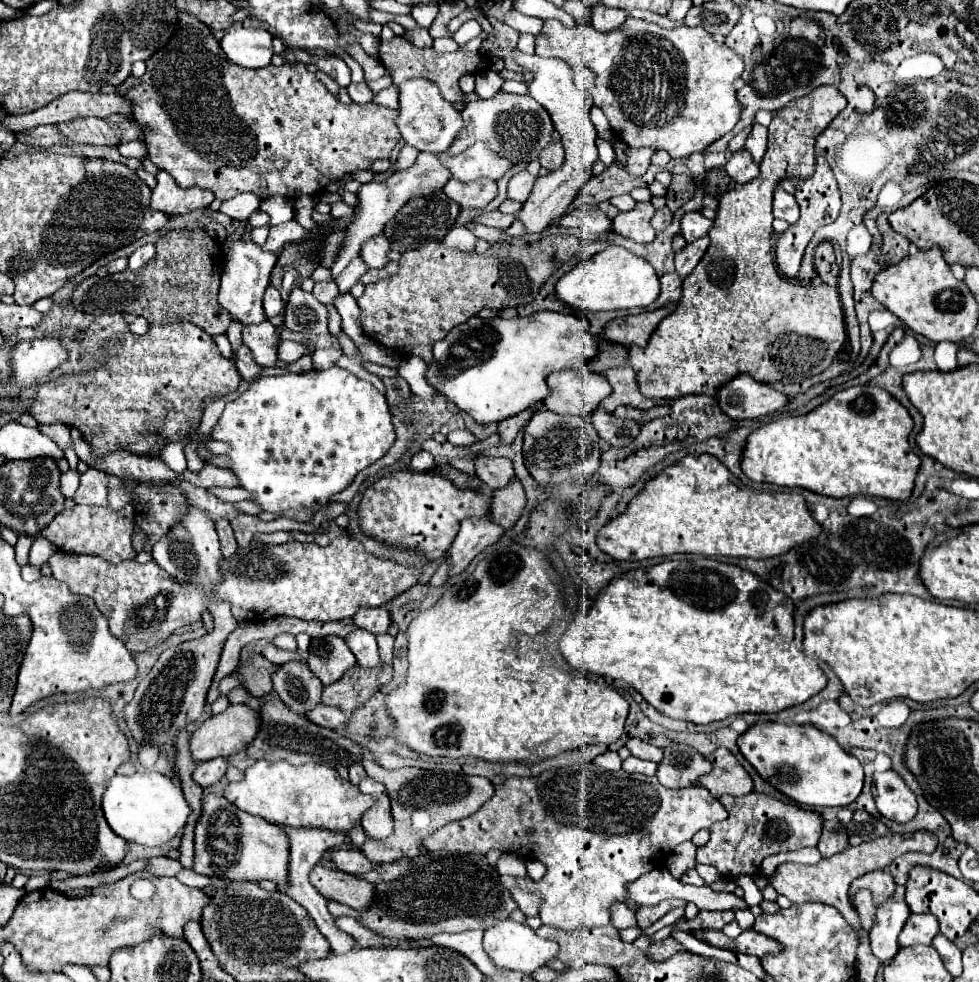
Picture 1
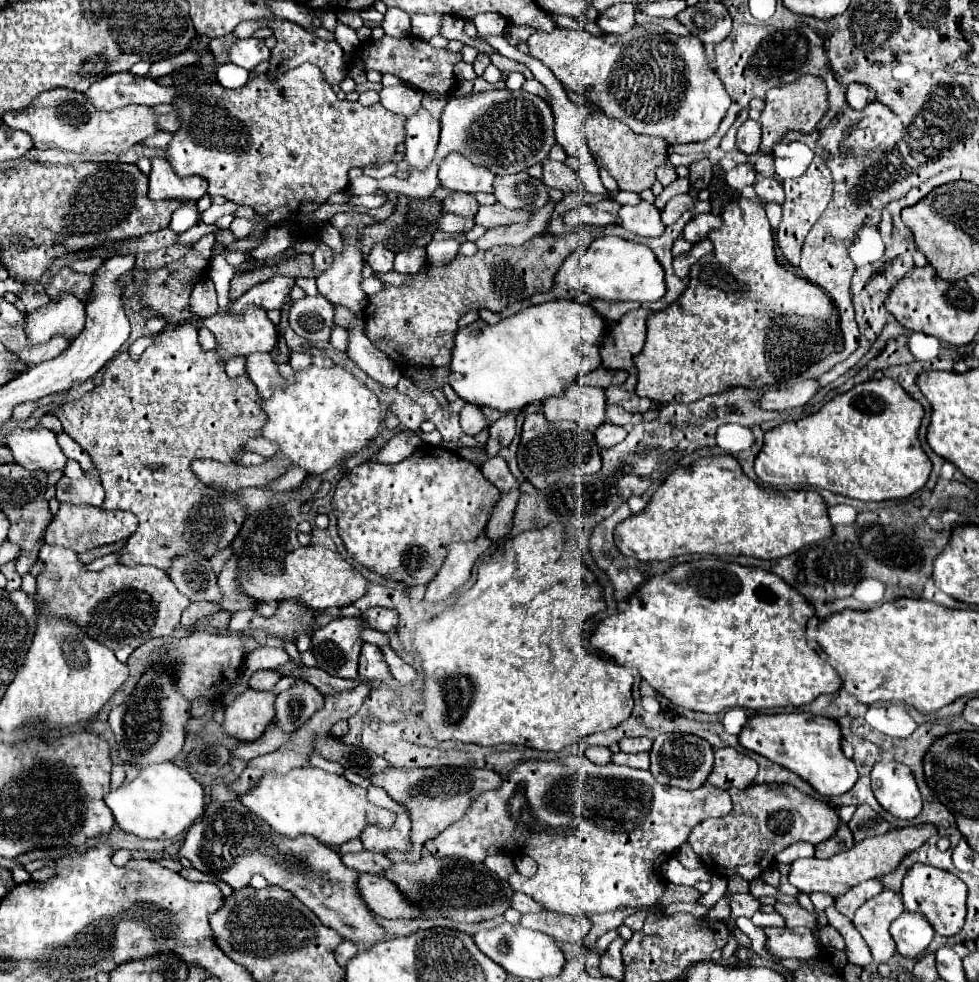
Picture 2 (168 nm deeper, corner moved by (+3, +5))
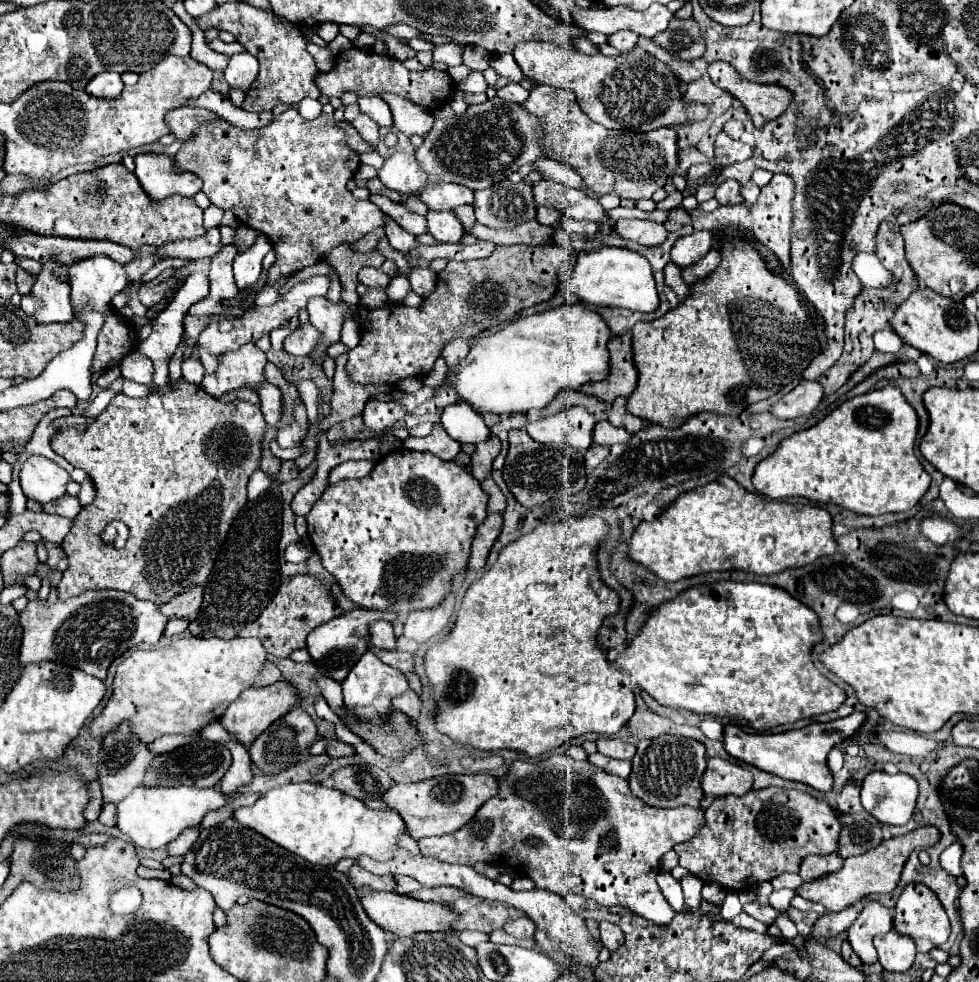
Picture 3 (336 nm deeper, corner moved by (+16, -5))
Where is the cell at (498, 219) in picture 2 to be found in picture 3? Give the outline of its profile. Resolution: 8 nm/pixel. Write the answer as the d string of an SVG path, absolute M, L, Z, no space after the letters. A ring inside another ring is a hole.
M528 221L520 227L514 227L514 229L490 229L490 227L484 227L480 223L476 223L472 227L472 235L476 239L484 239L484 241L492 241L496 245L516 245L516 243L522 243L522 245L544 245L550 235L552 235L552 227L546 227L546 225L540 225L538 221Z

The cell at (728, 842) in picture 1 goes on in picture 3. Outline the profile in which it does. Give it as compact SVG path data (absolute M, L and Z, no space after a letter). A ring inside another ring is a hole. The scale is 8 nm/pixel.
M766 787L760 791L750 791L748 795L720 797L704 811L704 825L694 835L694 839L680 843L674 851L680 857L680 865L704 883L720 883L724 889L744 891L756 889L762 881L772 881L782 873L798 873L800 863L808 855L830 855L838 847L838 835L842 831L840 813L834 811L826 801L820 801L808 793Z

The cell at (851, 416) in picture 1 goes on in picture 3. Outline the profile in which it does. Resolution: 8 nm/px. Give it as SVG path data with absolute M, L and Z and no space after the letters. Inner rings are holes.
M892 385L874 389L866 395L858 395L842 403L814 427L808 427L784 439L770 457L756 465L752 483L758 493L770 499L804 497L816 503L834 503L858 515L876 517L884 513L908 511L924 497L932 481L914 453L916 435L918 415L914 407L906 403L902 391Z

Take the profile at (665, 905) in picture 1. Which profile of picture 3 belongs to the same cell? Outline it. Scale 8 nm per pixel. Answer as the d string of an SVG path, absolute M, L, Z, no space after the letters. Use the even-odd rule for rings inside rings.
M600 921L600 923L598 923L598 929L600 929L600 941L602 941L604 947L608 947L610 953L616 951L616 949L622 945L624 933L622 933L620 929L612 927L608 921Z

